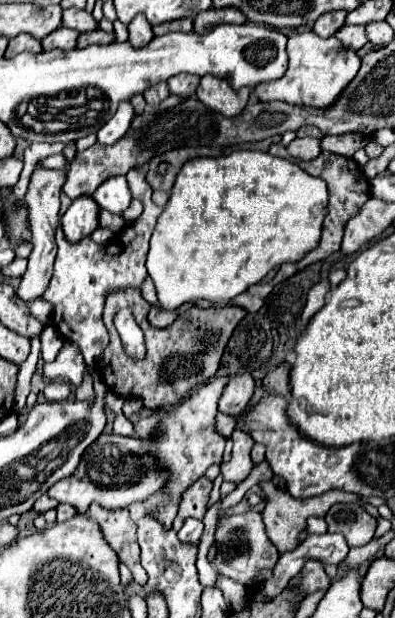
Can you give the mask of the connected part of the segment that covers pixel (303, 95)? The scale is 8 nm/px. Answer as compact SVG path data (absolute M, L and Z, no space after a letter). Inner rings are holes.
M313 30L295 34L287 42L287 54L289 54L289 68L287 74L281 80L259 84L255 88L255 94L261 102L271 100L283 100L293 106L313 106L313 108L329 108L339 98L339 92L357 76L359 70L359 56L355 50L345 48L335 36L331 38L319 38Z

